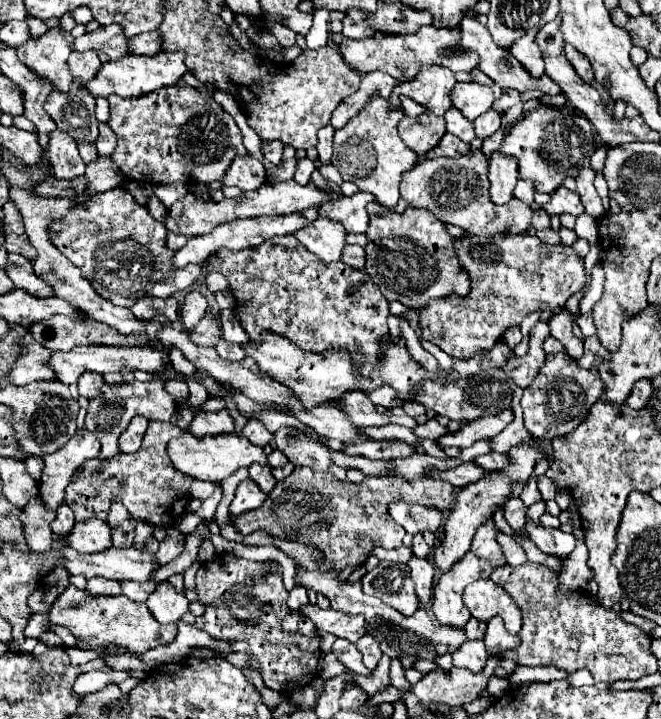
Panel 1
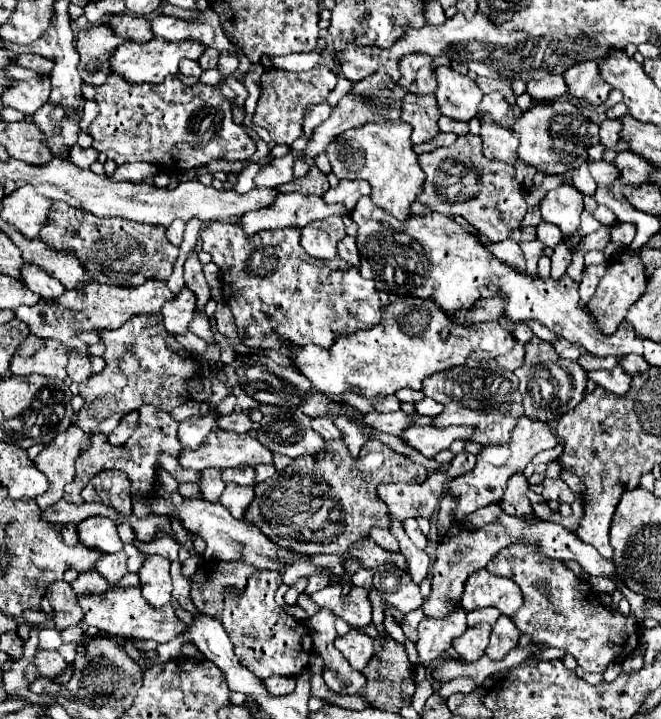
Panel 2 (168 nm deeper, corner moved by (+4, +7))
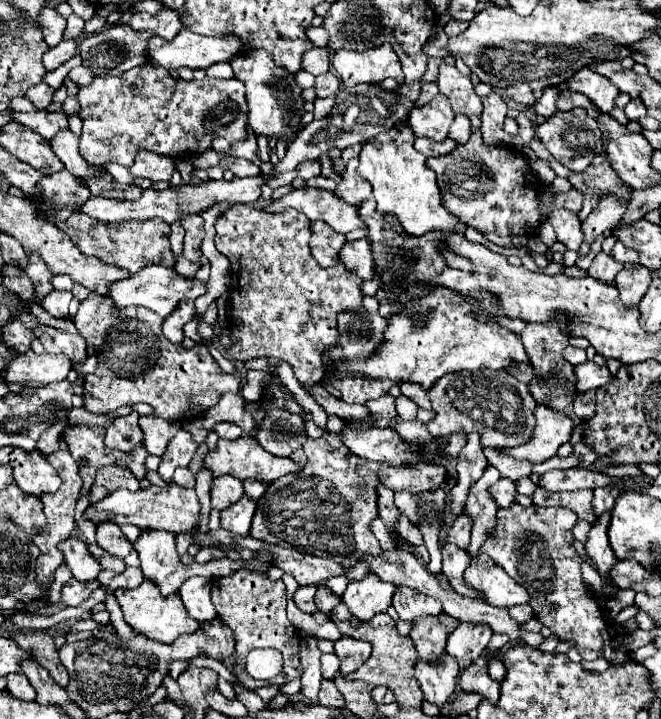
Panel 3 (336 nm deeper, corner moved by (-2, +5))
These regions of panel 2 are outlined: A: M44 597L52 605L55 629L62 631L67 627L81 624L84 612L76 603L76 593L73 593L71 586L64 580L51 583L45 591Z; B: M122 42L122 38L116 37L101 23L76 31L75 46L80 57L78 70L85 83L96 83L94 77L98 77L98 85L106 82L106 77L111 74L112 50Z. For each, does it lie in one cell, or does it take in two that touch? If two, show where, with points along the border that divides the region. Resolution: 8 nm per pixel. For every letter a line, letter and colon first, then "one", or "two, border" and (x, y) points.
A: one
B: one

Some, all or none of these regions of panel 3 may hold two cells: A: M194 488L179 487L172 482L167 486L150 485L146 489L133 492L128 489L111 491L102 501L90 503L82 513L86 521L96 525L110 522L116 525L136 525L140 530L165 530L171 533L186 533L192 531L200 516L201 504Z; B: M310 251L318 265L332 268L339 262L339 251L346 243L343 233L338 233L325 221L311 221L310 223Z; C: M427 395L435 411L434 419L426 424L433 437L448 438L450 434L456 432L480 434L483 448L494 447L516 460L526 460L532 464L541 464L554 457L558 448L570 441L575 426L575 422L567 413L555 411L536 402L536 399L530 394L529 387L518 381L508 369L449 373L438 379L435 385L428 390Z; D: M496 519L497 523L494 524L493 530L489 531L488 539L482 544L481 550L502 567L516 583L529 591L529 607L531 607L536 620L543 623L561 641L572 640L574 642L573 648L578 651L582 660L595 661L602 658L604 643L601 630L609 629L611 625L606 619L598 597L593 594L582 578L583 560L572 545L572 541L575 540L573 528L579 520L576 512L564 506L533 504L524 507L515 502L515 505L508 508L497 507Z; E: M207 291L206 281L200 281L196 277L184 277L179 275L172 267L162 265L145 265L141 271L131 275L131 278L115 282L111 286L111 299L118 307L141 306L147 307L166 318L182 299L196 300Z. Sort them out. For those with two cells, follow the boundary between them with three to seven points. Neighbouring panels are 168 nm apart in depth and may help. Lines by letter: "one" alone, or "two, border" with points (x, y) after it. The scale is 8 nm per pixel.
A: one
B: one
C: two, border (538, 403), (534, 410), (535, 422), (529, 439), (510, 449), (502, 450)
D: one
E: one

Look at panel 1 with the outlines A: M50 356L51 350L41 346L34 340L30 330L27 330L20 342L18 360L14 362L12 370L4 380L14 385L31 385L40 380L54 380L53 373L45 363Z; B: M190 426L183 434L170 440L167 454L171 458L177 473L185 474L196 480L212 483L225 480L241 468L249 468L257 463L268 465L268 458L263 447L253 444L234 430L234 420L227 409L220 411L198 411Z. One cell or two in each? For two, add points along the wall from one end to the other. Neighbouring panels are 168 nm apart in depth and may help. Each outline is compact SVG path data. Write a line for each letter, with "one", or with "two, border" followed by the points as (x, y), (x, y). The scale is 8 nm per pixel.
A: one
B: two, border (187, 430), (197, 438), (207, 434), (234, 431)

